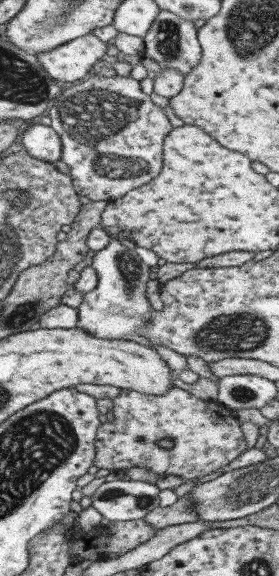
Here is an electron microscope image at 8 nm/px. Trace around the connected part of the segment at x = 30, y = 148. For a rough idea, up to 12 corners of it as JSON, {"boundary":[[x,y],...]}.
{"boundary":[[35,121],[20,134],[25,151],[51,163],[62,142],[52,127]]}

